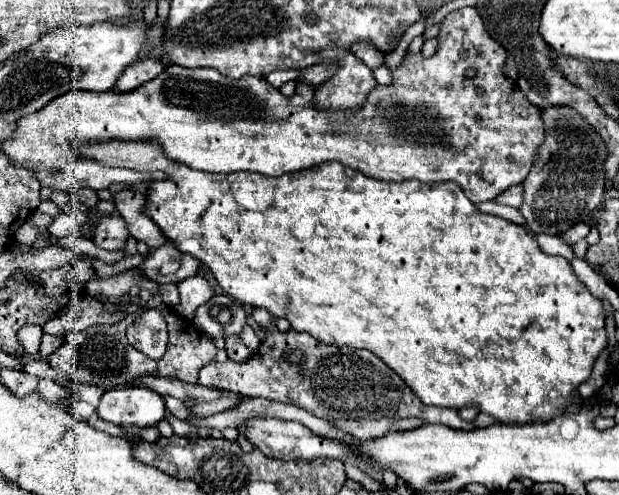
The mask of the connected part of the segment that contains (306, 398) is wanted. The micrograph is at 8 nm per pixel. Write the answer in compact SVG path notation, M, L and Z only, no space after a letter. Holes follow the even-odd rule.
M276 326L266 330L266 338L260 348L244 362L236 362L228 358L226 362L210 362L202 366L198 384L214 386L222 390L232 390L242 396L262 396L284 404L294 404L298 408L308 410L310 414L326 420L338 418L422 418L432 424L446 424L450 428L472 430L474 424L466 422L458 416L456 410L436 408L422 404L412 390L372 352L354 350L354 348L338 348L316 340L310 334L294 332L292 328L284 334L276 334ZM284 344L292 348L300 348L306 354L306 374L300 376L298 370L284 362Z

